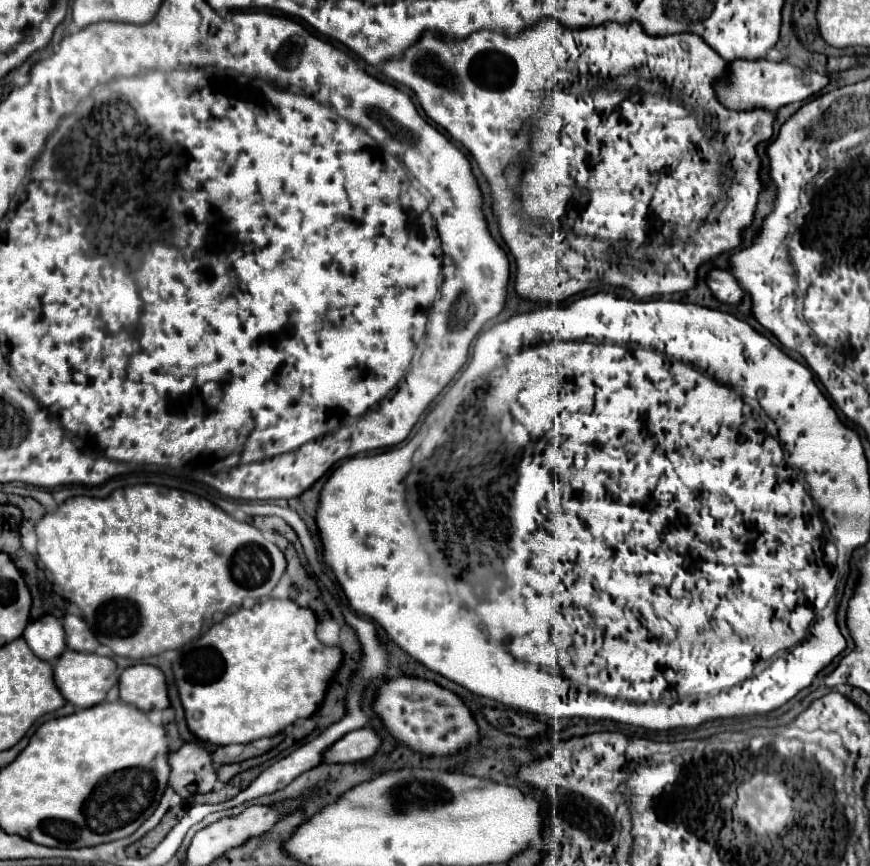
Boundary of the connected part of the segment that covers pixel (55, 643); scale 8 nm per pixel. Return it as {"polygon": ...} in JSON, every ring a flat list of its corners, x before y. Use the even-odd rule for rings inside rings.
{"polygon":[[43,615,37,621,31,621,23,631,23,639,43,661,53,661,65,651,65,631,61,621,53,615]]}

